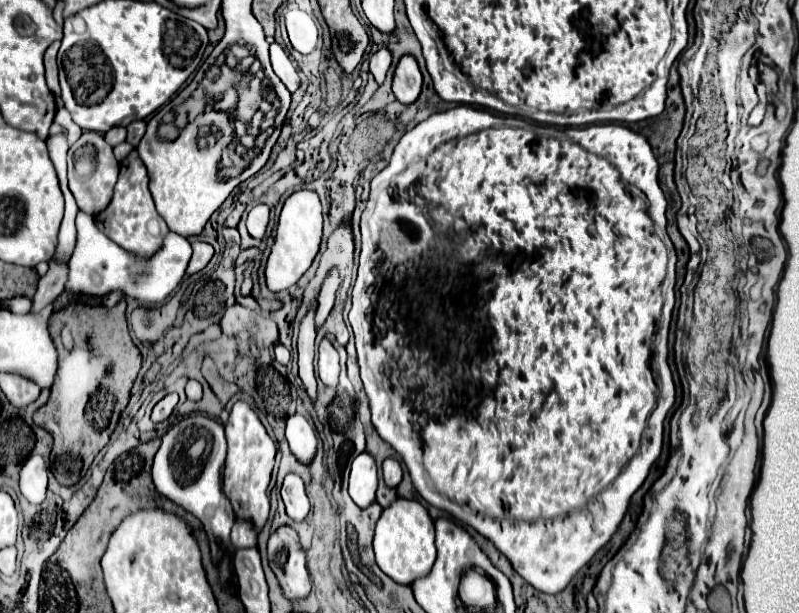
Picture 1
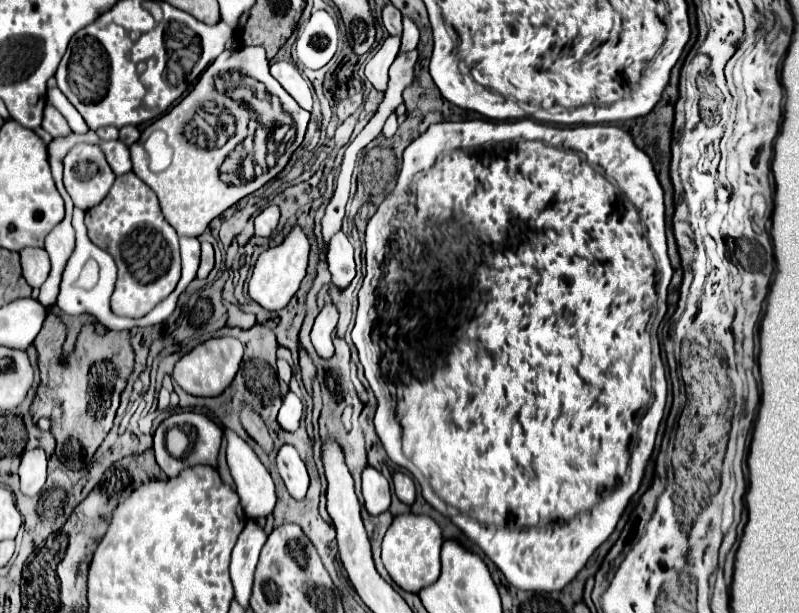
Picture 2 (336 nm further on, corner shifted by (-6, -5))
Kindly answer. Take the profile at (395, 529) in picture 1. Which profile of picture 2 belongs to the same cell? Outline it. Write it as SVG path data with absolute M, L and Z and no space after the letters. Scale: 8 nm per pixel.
M417 514L395 516L393 524L389 526L383 538L383 566L399 588L417 594L421 588L433 584L439 578L441 544L443 544L441 528L431 516L417 516Z

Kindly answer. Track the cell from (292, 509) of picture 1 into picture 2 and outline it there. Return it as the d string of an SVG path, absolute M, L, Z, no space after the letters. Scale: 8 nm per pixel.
M281 446L281 450L277 452L277 468L279 474L289 490L289 494L295 500L303 500L309 488L309 476L307 476L307 468L303 464L303 460L299 458L297 450L293 446Z

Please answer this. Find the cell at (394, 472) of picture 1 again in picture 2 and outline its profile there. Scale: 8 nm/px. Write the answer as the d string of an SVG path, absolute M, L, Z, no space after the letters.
M395 472L393 474L393 486L395 486L395 494L401 502L405 504L413 504L415 502L415 484L409 476L405 476L403 472Z

